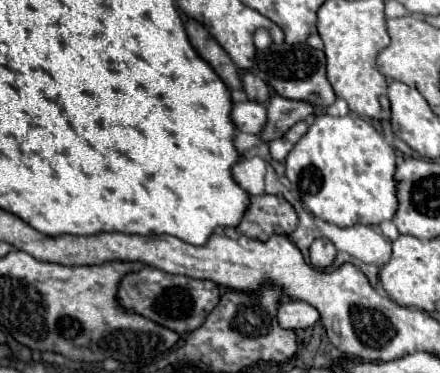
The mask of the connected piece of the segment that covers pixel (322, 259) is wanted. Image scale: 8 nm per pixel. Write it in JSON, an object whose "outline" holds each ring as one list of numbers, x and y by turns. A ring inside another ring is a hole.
{"outline":[[325,237,315,239,313,245,309,247,309,259,311,259,311,263,313,263,317,269,329,267,329,265,333,263,335,255,337,255,335,245,333,245,329,239,325,239]]}

